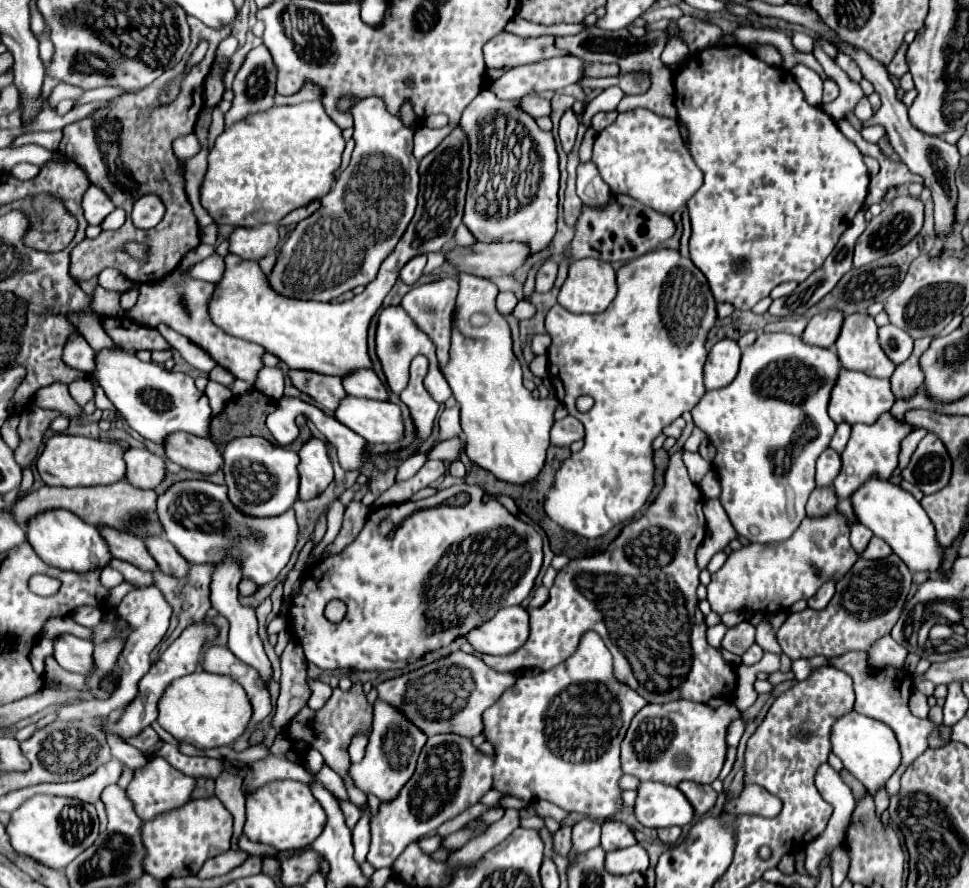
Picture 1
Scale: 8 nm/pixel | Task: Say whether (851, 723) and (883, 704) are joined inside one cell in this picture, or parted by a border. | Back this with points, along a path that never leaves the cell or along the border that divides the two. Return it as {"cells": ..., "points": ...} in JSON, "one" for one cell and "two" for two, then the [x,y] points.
{"cells":"two","points":[[854,711],[858,714],[874,718],[874,720],[880,720],[880,722],[884,722],[884,724],[892,728],[900,745],[902,753],[901,764]]}

